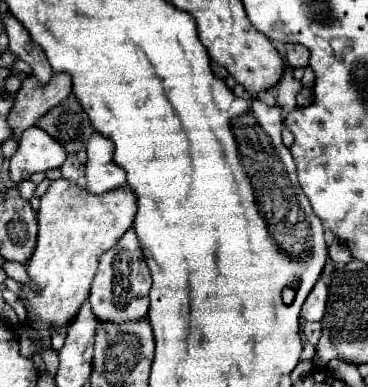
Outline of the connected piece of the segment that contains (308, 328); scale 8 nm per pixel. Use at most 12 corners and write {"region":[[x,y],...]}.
{"region":[[305,323],[303,335],[309,343],[321,337],[321,323]]}

